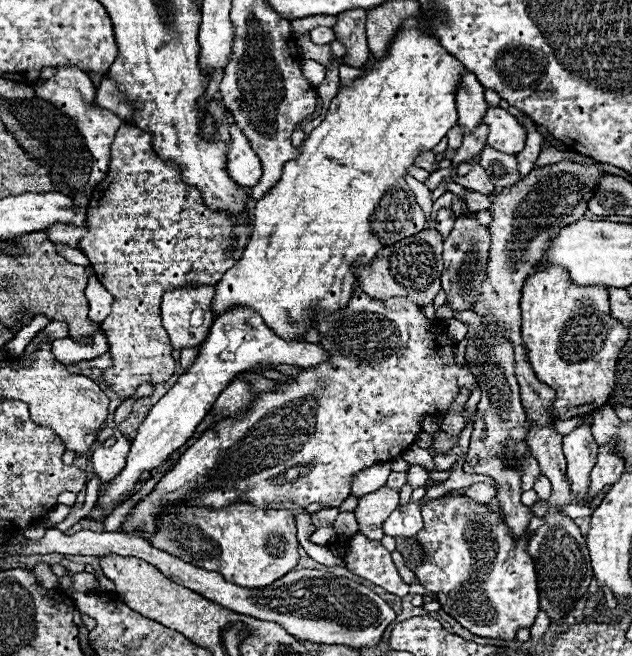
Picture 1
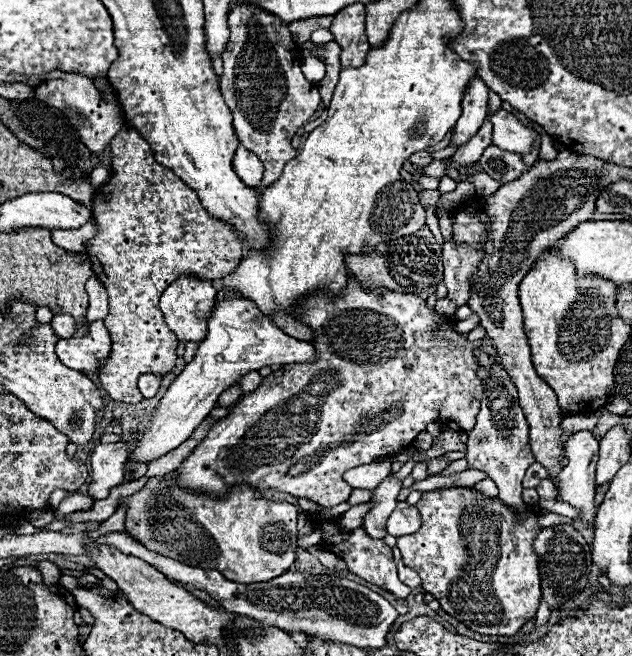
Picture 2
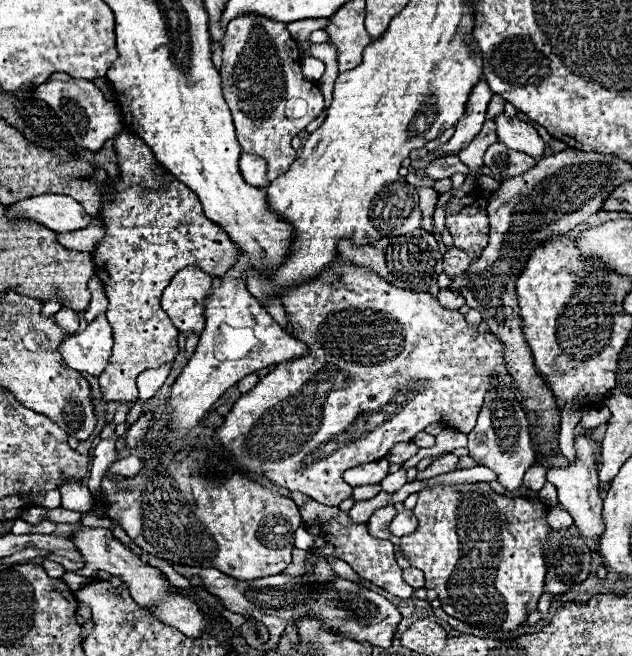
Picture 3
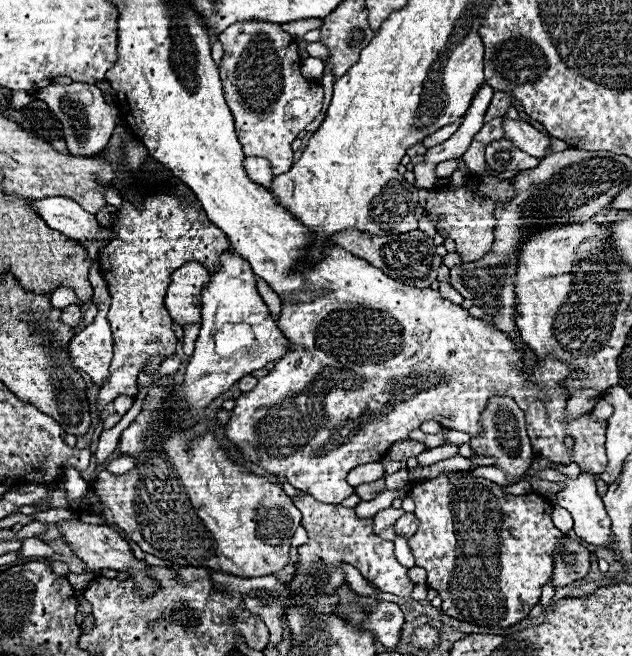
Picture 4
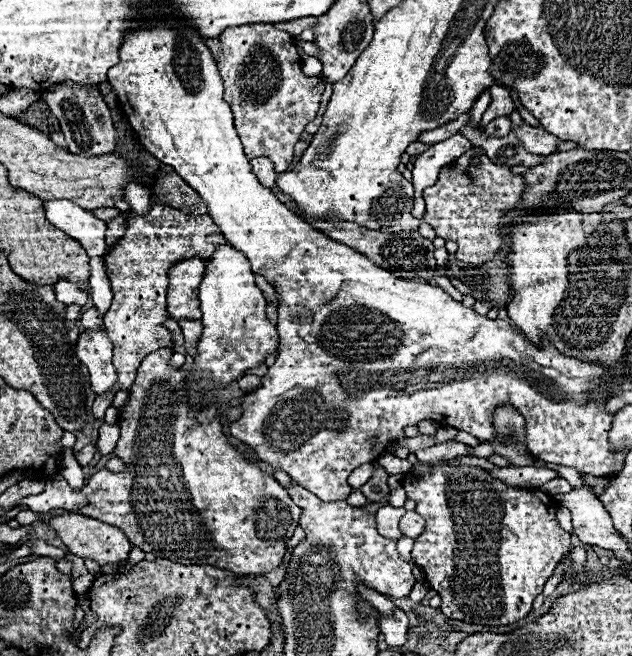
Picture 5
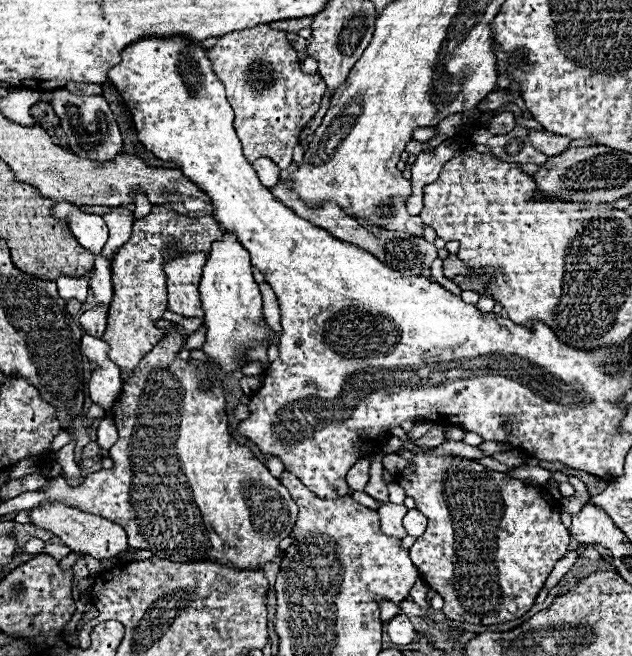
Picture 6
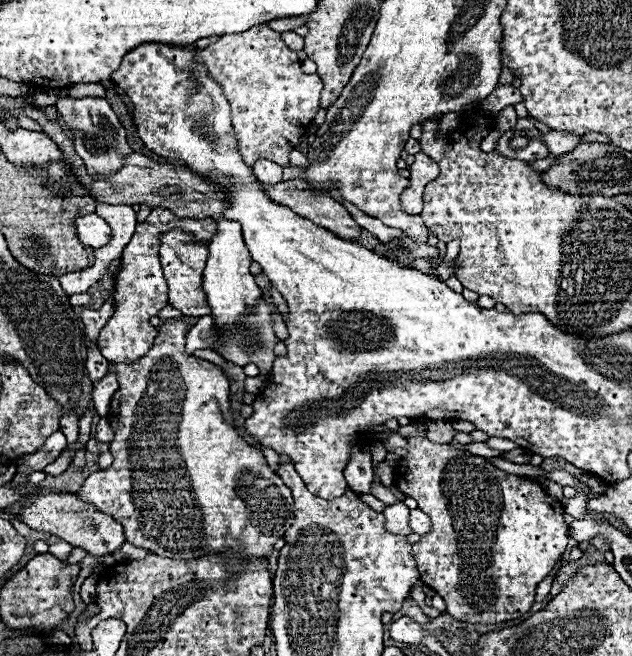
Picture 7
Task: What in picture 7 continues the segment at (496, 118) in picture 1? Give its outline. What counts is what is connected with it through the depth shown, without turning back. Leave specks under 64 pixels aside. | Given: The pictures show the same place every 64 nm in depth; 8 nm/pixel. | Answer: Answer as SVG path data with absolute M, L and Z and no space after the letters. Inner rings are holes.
M548 132L542 140L546 142L550 154L562 156L562 154L572 152L572 150L580 144L580 138L582 138L582 136L572 134L572 132Z

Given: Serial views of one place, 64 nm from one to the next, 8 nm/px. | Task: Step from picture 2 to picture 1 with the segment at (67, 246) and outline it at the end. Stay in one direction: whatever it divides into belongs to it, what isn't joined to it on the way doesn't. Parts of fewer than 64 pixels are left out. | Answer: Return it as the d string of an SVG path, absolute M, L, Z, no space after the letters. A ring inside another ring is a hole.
M56 224L52 226L50 230L46 230L48 238L54 242L54 244L66 244L70 248L78 248L78 240L84 238L88 234L88 228L86 226L66 226L66 224Z

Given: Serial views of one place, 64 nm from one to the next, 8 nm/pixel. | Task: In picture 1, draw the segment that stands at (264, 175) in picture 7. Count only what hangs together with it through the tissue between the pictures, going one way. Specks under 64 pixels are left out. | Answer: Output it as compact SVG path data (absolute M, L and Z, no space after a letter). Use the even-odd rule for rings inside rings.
M236 124L230 126L232 134L232 152L228 154L228 174L244 188L252 188L258 184L262 176L262 166L256 156L256 152L250 148L246 136L236 128Z

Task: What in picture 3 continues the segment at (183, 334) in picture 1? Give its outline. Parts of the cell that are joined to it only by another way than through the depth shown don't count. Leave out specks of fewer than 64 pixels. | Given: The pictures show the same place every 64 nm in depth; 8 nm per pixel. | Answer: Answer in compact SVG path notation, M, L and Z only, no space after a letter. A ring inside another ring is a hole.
M186 266L174 274L162 294L162 308L184 334L200 334L204 326L204 296L208 296L212 276L198 266Z

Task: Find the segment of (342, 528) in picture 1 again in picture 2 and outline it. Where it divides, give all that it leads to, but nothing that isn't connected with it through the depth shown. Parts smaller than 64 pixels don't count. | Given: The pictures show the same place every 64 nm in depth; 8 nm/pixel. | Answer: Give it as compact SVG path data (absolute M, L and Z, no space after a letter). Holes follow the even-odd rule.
M368 502L358 504L358 506L352 506L348 512L344 512L344 514L340 516L340 526L342 526L344 530L354 530L354 528L362 526L364 516L368 514L368 510L370 510L370 504L368 504Z

